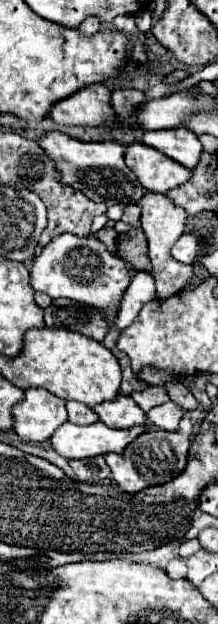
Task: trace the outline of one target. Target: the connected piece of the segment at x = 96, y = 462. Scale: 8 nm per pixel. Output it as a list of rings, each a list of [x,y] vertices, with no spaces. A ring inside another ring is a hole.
[[[93,456],[93,458],[83,458],[83,460],[69,460],[69,466],[75,470],[75,474],[81,482],[89,482],[89,484],[103,482],[111,474],[103,456]]]

